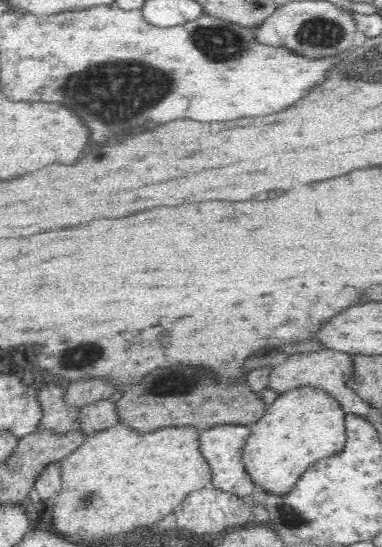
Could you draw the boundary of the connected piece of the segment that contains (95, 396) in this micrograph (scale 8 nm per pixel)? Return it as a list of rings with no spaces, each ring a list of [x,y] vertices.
[[[83,379],[69,383],[66,401],[82,407],[91,401],[107,399],[117,391],[117,387],[109,379]]]

